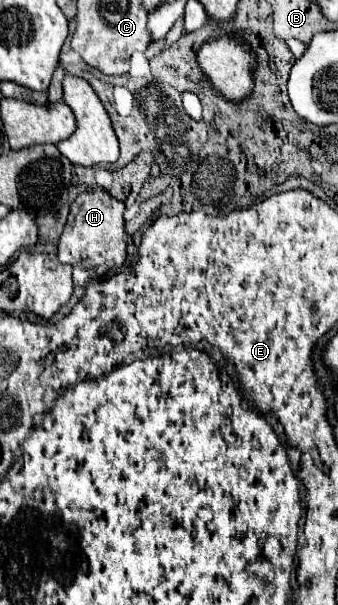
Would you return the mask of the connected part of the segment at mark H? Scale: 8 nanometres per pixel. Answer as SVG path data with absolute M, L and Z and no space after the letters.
M91 189L71 203L67 225L59 239L59 263L73 267L75 285L83 287L91 279L103 277L107 271L127 261L127 233L123 221L125 205L111 197L105 189Z

